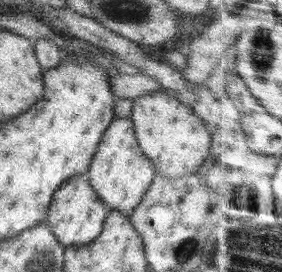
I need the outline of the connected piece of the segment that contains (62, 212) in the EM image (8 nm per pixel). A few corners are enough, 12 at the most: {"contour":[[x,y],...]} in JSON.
{"contour":[[87,175],[53,194],[43,224],[64,247],[88,245],[107,207]]}

